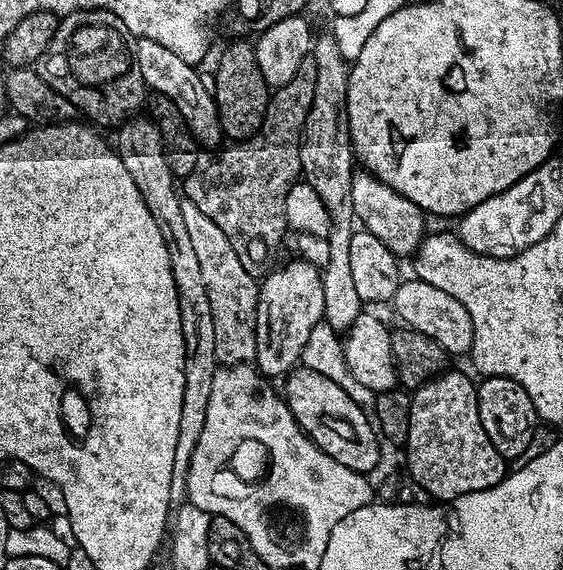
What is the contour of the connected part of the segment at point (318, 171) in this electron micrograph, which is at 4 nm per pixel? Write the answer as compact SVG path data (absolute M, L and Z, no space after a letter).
M330 32L315 35L310 61L316 66L314 100L310 103L310 112L306 112L306 124L300 133L300 172L303 181L308 182L314 192L318 192L318 200L326 204L326 212L330 212L332 221L332 230L327 236L330 264L322 268L323 321L338 332L347 332L362 312L360 297L354 289L354 276L350 273L350 240L354 233L354 200L350 200L354 151L346 112L350 66L338 52L336 37Z

